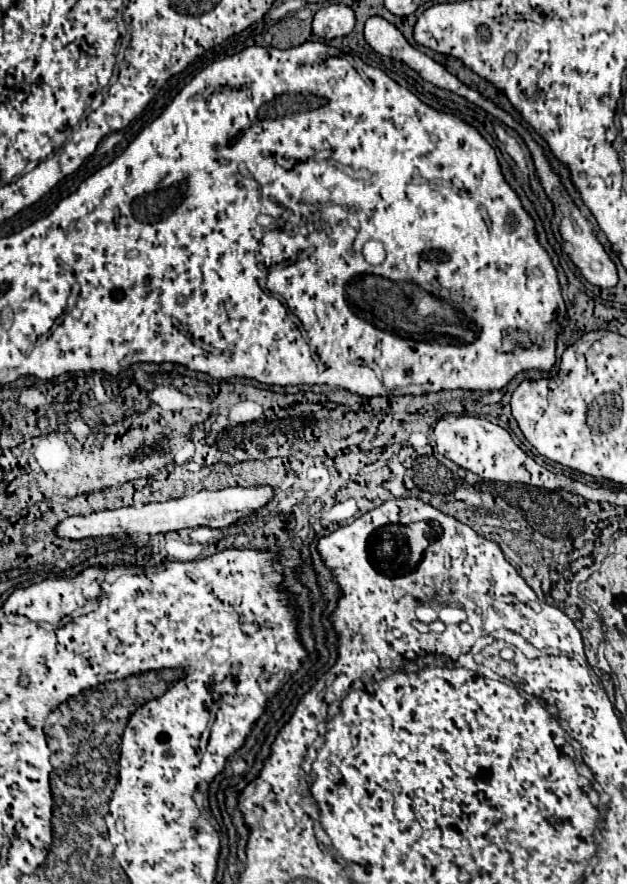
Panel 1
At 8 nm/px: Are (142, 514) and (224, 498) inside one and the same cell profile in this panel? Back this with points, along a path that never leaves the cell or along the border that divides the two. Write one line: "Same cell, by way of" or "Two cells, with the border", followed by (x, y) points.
Same cell, by way of (183, 511)

